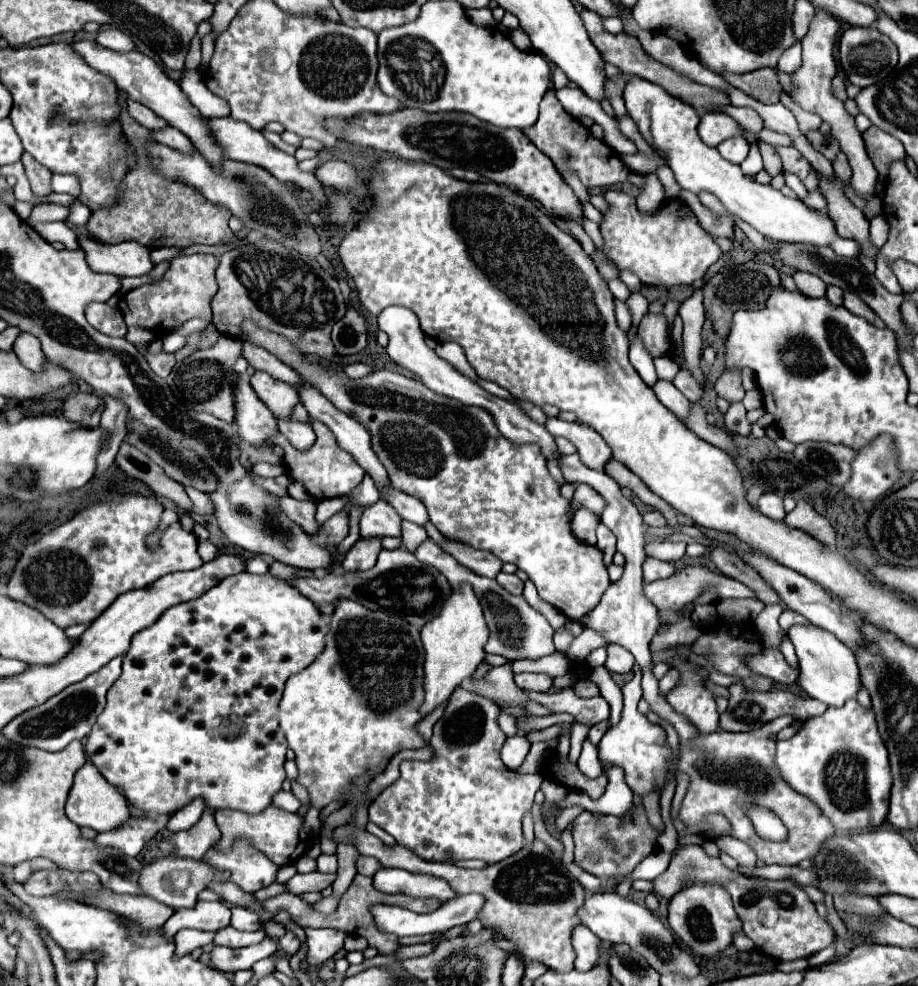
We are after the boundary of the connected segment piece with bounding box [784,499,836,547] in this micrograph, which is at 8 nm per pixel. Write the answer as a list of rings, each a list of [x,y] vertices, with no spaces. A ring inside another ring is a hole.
[[[798,501],[796,503],[796,509],[792,513],[788,513],[784,517],[784,521],[790,525],[790,527],[796,527],[796,529],[802,529],[810,535],[814,535],[818,541],[826,543],[828,547],[834,547],[834,541],[836,541],[836,531],[832,527],[832,523],[822,517],[820,513],[814,511],[812,505],[808,505],[806,501]]]

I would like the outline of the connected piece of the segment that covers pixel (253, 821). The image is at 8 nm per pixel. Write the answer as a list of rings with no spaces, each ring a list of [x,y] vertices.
[[[274,805],[266,807],[264,811],[252,815],[252,813],[242,813],[242,811],[234,811],[234,809],[218,809],[216,815],[216,825],[222,831],[222,839],[216,847],[226,849],[234,843],[234,839],[238,837],[248,837],[252,841],[252,845],[262,851],[274,865],[284,867],[290,863],[296,863],[298,857],[304,855],[304,851],[310,847],[310,835],[304,829],[304,817],[298,813],[288,813],[284,809],[278,809]]]

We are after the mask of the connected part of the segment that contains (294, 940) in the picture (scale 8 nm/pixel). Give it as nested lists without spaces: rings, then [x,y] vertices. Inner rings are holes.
[[[286,931],[286,933],[278,939],[278,947],[284,949],[284,951],[288,951],[290,955],[294,955],[294,953],[298,951],[298,947],[300,947],[300,941],[298,941],[298,937],[296,937],[292,931]]]

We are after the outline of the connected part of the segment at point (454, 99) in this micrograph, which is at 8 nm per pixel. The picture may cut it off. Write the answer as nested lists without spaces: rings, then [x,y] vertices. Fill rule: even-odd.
[[[428,1],[422,5],[420,15],[400,27],[386,27],[384,31],[378,33],[378,61],[380,61],[380,69],[378,69],[378,85],[380,89],[390,95],[396,97],[402,107],[418,107],[426,113],[438,113],[438,111],[462,111],[462,113],[470,113],[474,117],[478,117],[480,121],[492,123],[496,127],[514,127],[514,129],[524,129],[524,127],[532,127],[538,119],[538,103],[544,97],[544,93],[550,87],[550,65],[546,61],[546,57],[538,51],[520,51],[512,45],[512,41],[508,37],[504,37],[496,27],[478,27],[474,25],[466,15],[464,15],[464,7],[458,5],[458,1]],[[440,69],[444,69],[444,81],[436,83],[436,77],[440,73]]]

